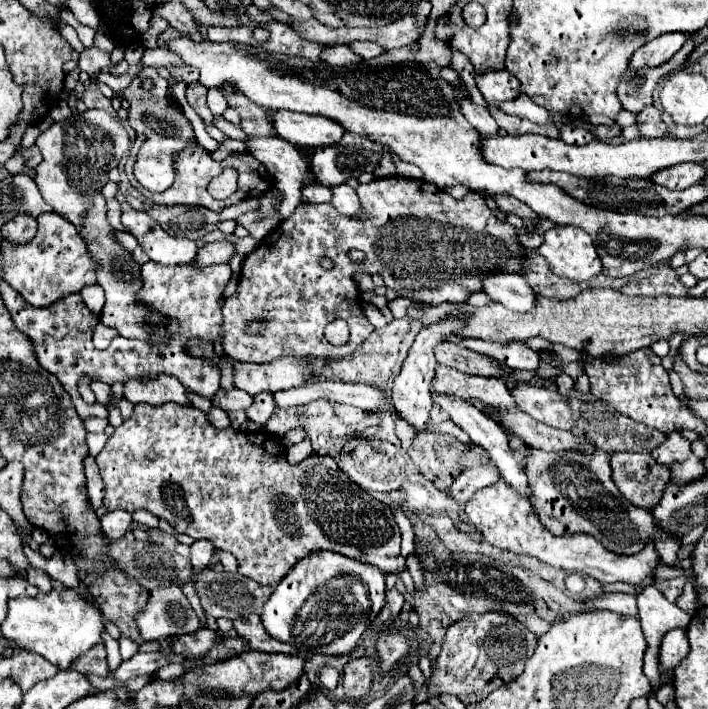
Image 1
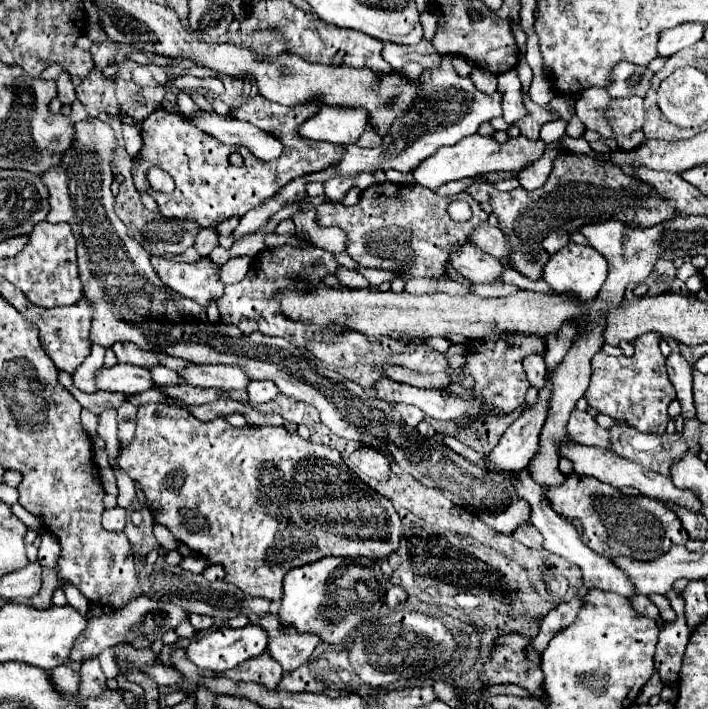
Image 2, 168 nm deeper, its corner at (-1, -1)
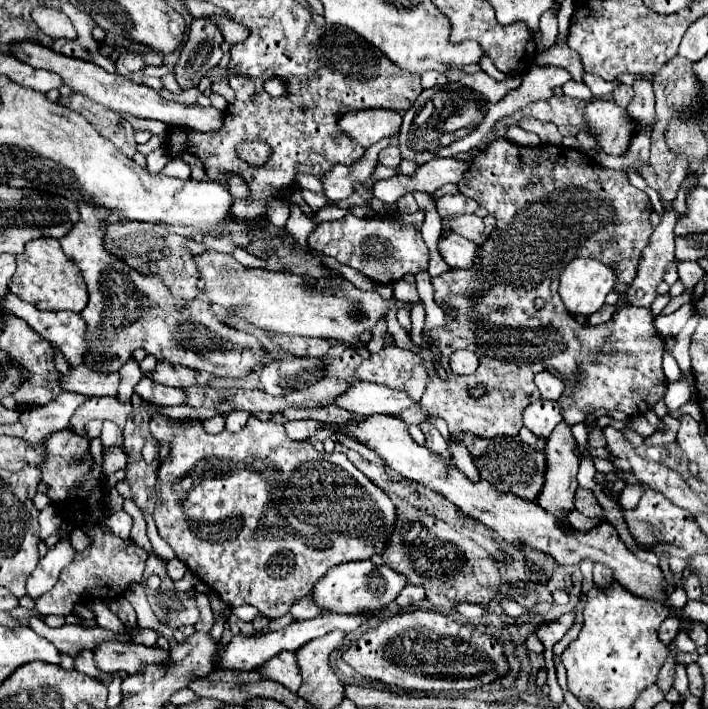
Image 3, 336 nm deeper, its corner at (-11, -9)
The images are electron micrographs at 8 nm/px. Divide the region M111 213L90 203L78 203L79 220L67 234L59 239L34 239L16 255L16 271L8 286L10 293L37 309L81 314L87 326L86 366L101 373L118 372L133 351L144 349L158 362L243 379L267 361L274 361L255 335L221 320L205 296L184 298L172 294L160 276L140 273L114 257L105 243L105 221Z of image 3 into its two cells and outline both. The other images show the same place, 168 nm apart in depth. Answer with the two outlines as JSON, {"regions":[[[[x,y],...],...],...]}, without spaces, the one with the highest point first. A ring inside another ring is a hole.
{"regions":[[[[78,203],[79,220],[58,239],[64,254],[79,267],[88,292],[87,305],[81,311],[87,326],[86,366],[101,373],[118,372],[133,351],[144,349],[158,362],[207,371],[217,377],[243,379],[267,361],[274,361],[255,335],[221,320],[205,296],[184,298],[172,294],[160,276],[140,273],[125,260],[114,257],[105,243],[105,221],[111,213],[90,203]]],[[[43,237],[27,243],[23,252],[16,255],[16,271],[10,279],[8,291],[43,311],[71,311],[81,314],[88,302],[86,283],[79,267],[64,254],[60,241]]]]}

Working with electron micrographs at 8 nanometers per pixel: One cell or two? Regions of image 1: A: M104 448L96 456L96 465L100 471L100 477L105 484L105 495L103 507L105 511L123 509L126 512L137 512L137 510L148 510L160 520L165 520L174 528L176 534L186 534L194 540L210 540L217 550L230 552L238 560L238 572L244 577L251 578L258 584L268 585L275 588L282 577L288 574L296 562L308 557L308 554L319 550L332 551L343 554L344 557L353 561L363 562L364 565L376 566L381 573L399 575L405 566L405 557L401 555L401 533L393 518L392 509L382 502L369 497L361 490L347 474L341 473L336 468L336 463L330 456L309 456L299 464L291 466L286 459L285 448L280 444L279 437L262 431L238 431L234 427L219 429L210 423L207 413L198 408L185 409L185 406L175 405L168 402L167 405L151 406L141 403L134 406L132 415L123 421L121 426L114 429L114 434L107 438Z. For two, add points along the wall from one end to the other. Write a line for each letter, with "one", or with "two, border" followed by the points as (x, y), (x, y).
A: one

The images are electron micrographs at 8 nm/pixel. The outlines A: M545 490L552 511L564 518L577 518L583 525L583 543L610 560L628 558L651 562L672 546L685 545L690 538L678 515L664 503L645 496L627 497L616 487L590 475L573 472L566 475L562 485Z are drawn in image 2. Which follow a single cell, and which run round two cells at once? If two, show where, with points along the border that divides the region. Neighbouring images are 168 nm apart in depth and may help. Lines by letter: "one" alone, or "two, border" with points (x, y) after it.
A: one

